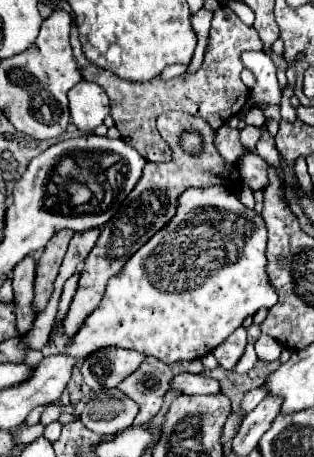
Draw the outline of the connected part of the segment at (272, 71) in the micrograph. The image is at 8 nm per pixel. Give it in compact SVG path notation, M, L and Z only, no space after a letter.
M242 52L242 64L256 76L256 86L252 88L252 98L268 104L280 104L280 88L276 80L276 68L270 56L260 52Z

